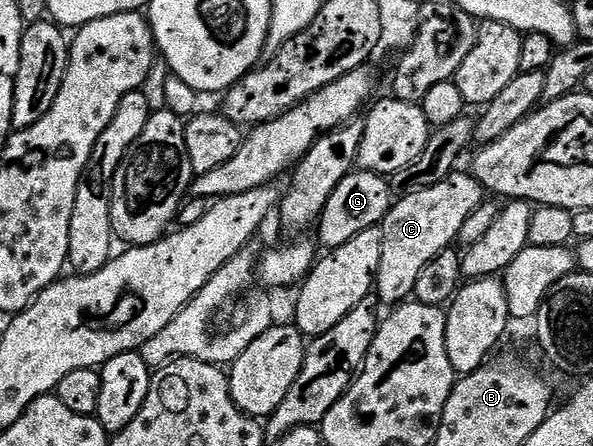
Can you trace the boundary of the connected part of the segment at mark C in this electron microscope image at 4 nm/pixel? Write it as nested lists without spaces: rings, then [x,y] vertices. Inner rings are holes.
[[[453,171],[452,175],[442,178],[442,182],[434,186],[401,195],[388,209],[379,225],[382,234],[382,258],[378,258],[374,292],[375,295],[380,295],[381,302],[388,304],[387,306],[395,306],[412,296],[414,282],[418,282],[422,266],[426,266],[426,262],[430,262],[430,258],[434,258],[434,254],[438,254],[443,248],[451,248],[457,243],[462,222],[466,222],[466,218],[470,218],[472,211],[485,199],[486,193],[480,183],[467,171],[460,171]]]

